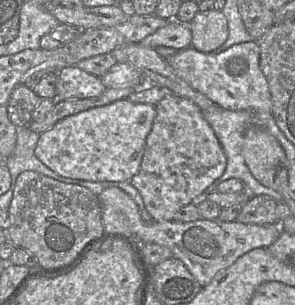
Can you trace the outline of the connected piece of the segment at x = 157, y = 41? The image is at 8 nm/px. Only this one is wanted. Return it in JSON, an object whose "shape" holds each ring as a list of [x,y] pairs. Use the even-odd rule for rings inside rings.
{"shape":[[[170,20],[162,28],[144,38],[140,45],[155,49],[159,46],[182,50],[191,47],[192,34],[189,24]]]}

